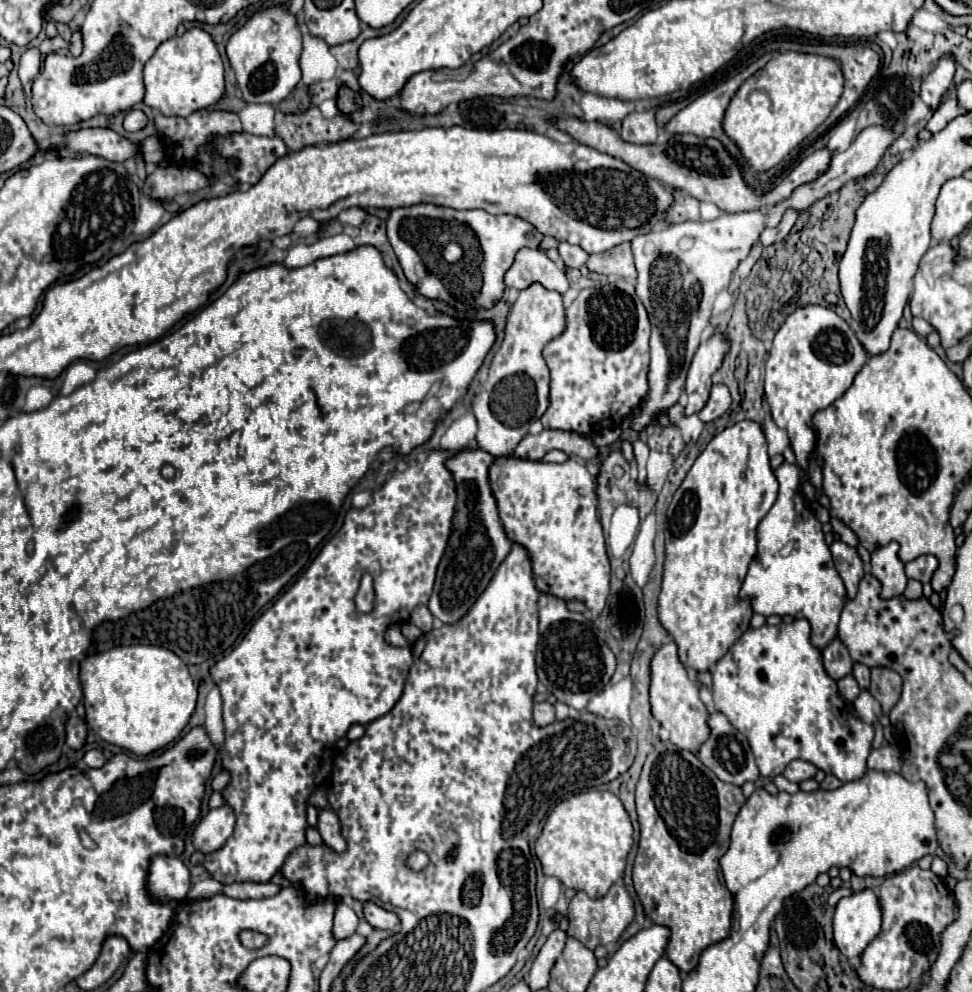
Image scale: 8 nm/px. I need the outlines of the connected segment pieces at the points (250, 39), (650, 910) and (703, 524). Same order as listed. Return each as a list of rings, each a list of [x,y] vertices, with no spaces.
[[[269,7],[257,11],[253,17],[239,27],[229,43],[227,57],[235,71],[237,85],[247,103],[271,103],[283,101],[295,85],[301,81],[299,55],[301,55],[301,31],[297,25],[297,17],[287,11],[287,7]]]
[[[659,741],[645,759],[637,781],[635,799],[641,823],[639,849],[633,865],[633,885],[637,897],[653,923],[667,925],[671,929],[667,957],[679,967],[679,971],[693,969],[693,965],[697,965],[697,953],[701,953],[705,945],[723,941],[729,935],[733,897],[721,879],[719,859],[729,847],[729,829],[735,821],[737,809],[741,809],[745,803],[745,797],[739,787],[719,781],[695,753],[677,749],[677,745],[669,741]]]
[[[749,419],[739,421],[731,427],[725,427],[721,433],[717,433],[707,443],[707,447],[701,451],[701,455],[695,459],[687,477],[683,479],[679,489],[675,491],[675,495],[667,507],[667,523],[665,523],[665,571],[663,571],[663,583],[661,583],[661,593],[659,593],[659,621],[667,629],[667,633],[675,639],[675,643],[679,647],[679,659],[687,669],[711,671],[713,665],[727,653],[729,645],[733,645],[733,641],[737,641],[737,637],[741,637],[741,633],[745,633],[745,629],[749,629],[749,619],[751,619],[753,611],[751,611],[749,603],[739,601],[737,593],[739,593],[741,581],[745,579],[745,573],[749,569],[749,561],[757,555],[757,537],[755,537],[757,525],[759,525],[761,517],[765,517],[765,513],[771,509],[775,499],[777,499],[777,479],[775,479],[775,473],[773,473],[771,463],[769,463],[767,439],[765,439],[763,427],[755,421],[749,421]]]

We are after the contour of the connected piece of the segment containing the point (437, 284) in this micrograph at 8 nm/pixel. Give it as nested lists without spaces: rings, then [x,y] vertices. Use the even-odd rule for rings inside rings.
[[[431,203],[391,209],[387,217],[387,237],[403,267],[405,277],[417,287],[417,291],[429,299],[451,303],[459,311],[467,311],[471,307],[491,307],[493,303],[497,303],[505,289],[503,275],[505,269],[509,269],[509,265],[513,263],[513,253],[517,253],[517,249],[521,247],[537,249],[539,241],[543,239],[543,235],[537,233],[533,225],[513,215],[489,215],[483,209],[459,211]]]

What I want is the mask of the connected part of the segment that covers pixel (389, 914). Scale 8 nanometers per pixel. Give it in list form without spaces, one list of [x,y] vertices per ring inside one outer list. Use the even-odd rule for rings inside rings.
[[[367,903],[363,913],[375,929],[395,929],[399,925],[399,917],[393,911],[387,911],[375,903]]]

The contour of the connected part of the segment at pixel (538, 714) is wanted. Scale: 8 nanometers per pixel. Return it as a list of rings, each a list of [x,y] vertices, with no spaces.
[[[547,701],[543,703],[535,703],[533,705],[533,721],[537,727],[545,727],[551,725],[555,721],[555,707]]]

